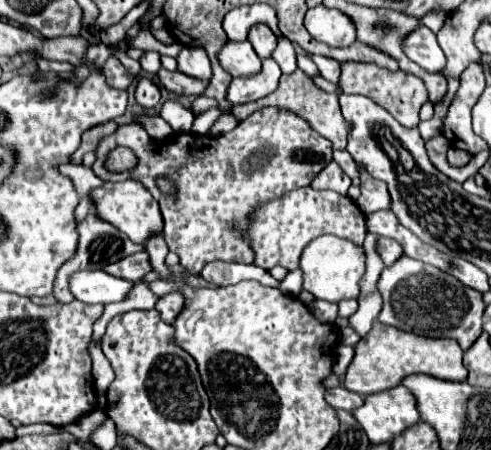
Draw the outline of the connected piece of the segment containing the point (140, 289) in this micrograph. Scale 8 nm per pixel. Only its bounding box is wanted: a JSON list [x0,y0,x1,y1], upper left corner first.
[93,282,159,344]

